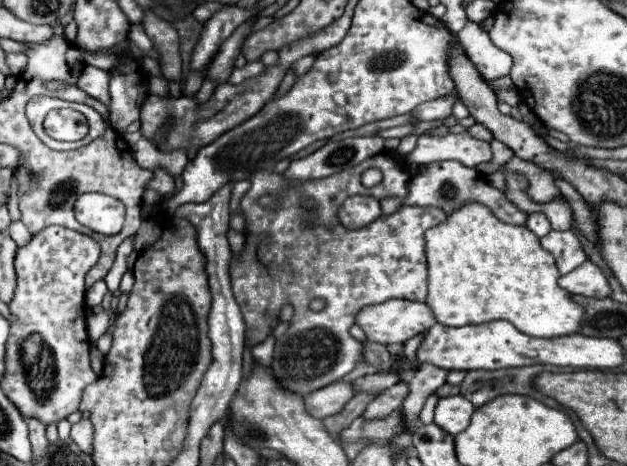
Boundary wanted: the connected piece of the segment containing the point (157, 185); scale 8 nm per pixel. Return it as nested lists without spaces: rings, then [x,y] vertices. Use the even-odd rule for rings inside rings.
[[[157,169],[157,171],[153,171],[153,173],[155,173],[155,177],[153,177],[153,181],[147,185],[147,189],[153,189],[153,191],[163,193],[163,195],[175,193],[175,179],[173,179],[169,173],[165,173],[163,169]]]

